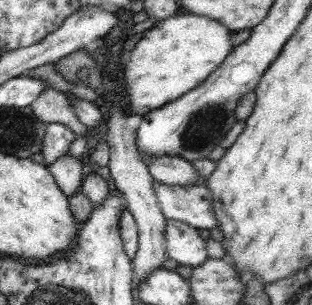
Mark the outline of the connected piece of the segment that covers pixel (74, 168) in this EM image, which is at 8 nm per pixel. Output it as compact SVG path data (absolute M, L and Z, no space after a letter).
M70 154L62 155L46 166L54 177L56 184L68 196L79 190L85 173L84 161L72 158Z

